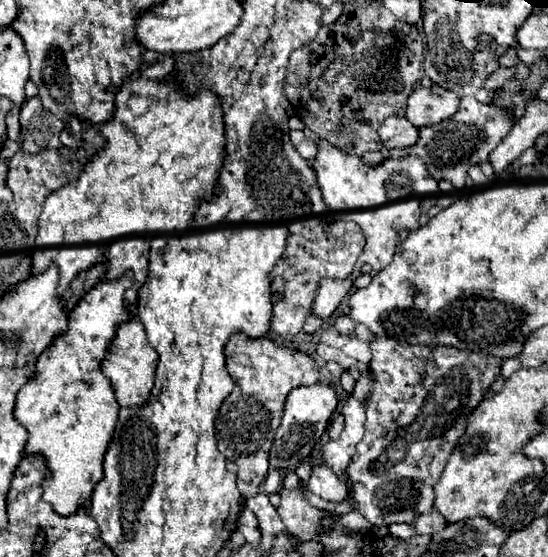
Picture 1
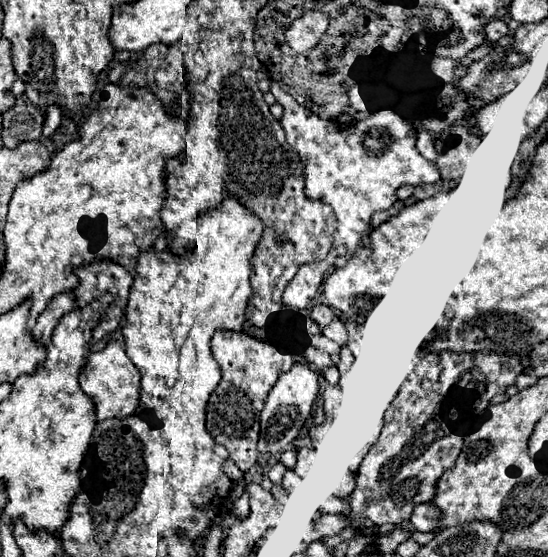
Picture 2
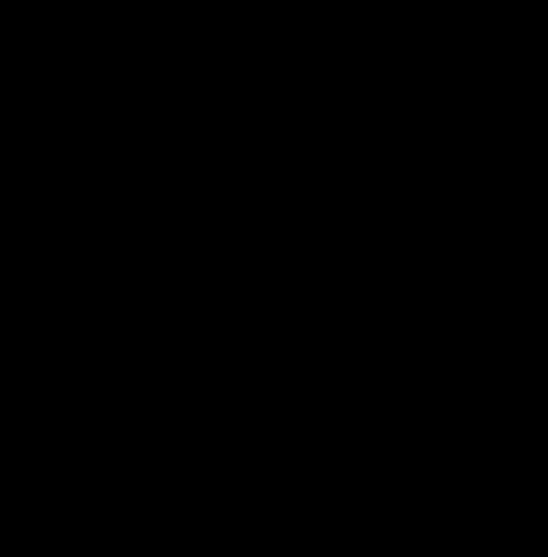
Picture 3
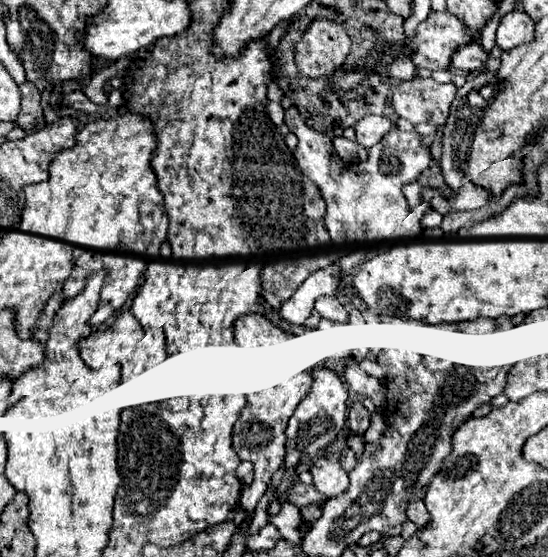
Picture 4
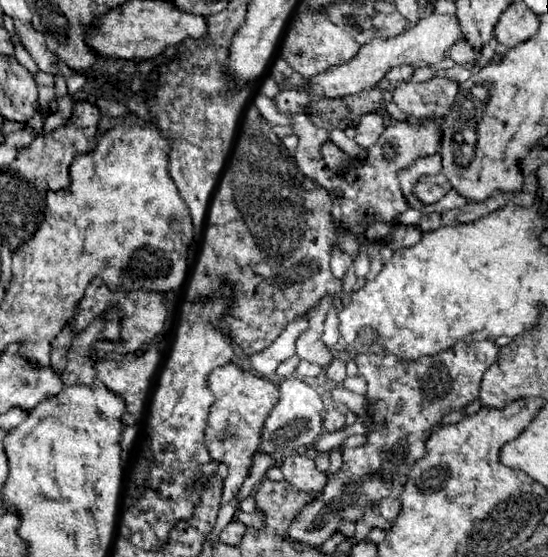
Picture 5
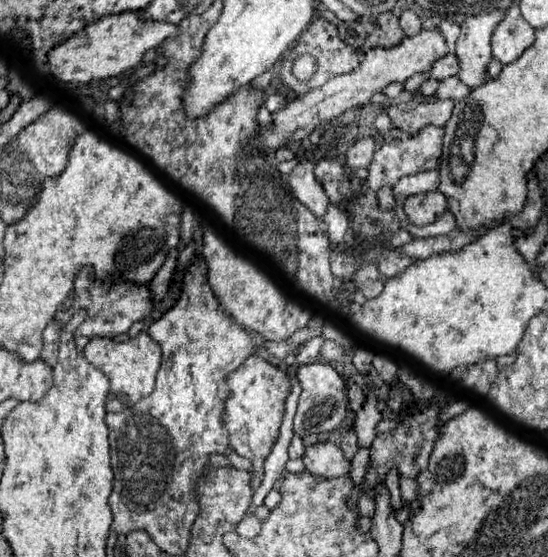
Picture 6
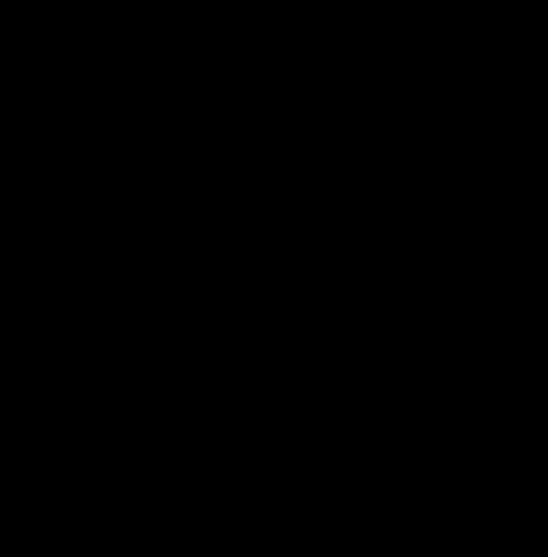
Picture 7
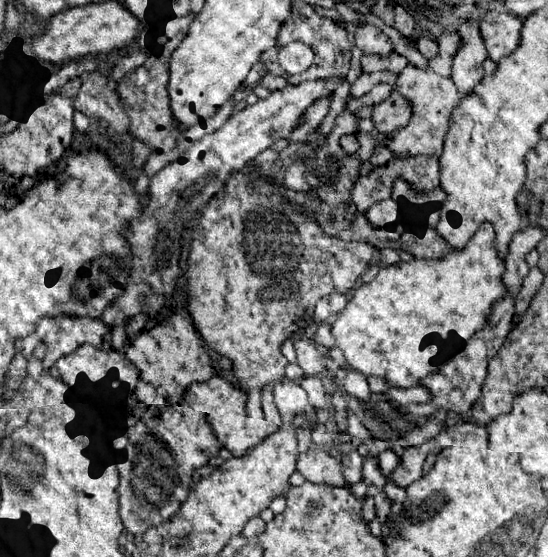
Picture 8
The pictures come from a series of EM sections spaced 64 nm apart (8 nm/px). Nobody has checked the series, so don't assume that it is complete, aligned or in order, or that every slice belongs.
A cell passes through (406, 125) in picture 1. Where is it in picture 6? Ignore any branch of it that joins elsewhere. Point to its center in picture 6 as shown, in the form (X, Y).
(360, 156)

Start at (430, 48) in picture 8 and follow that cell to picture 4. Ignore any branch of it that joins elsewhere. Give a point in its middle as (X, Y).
(471, 58)

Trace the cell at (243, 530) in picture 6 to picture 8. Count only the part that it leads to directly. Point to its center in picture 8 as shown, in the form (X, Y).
(256, 528)

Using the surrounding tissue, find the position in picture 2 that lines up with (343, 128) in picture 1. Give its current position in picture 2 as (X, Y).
(315, 89)

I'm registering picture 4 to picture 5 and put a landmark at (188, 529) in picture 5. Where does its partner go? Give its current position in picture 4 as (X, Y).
(215, 529)

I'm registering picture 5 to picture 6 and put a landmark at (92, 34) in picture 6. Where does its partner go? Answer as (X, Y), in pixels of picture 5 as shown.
(117, 14)

